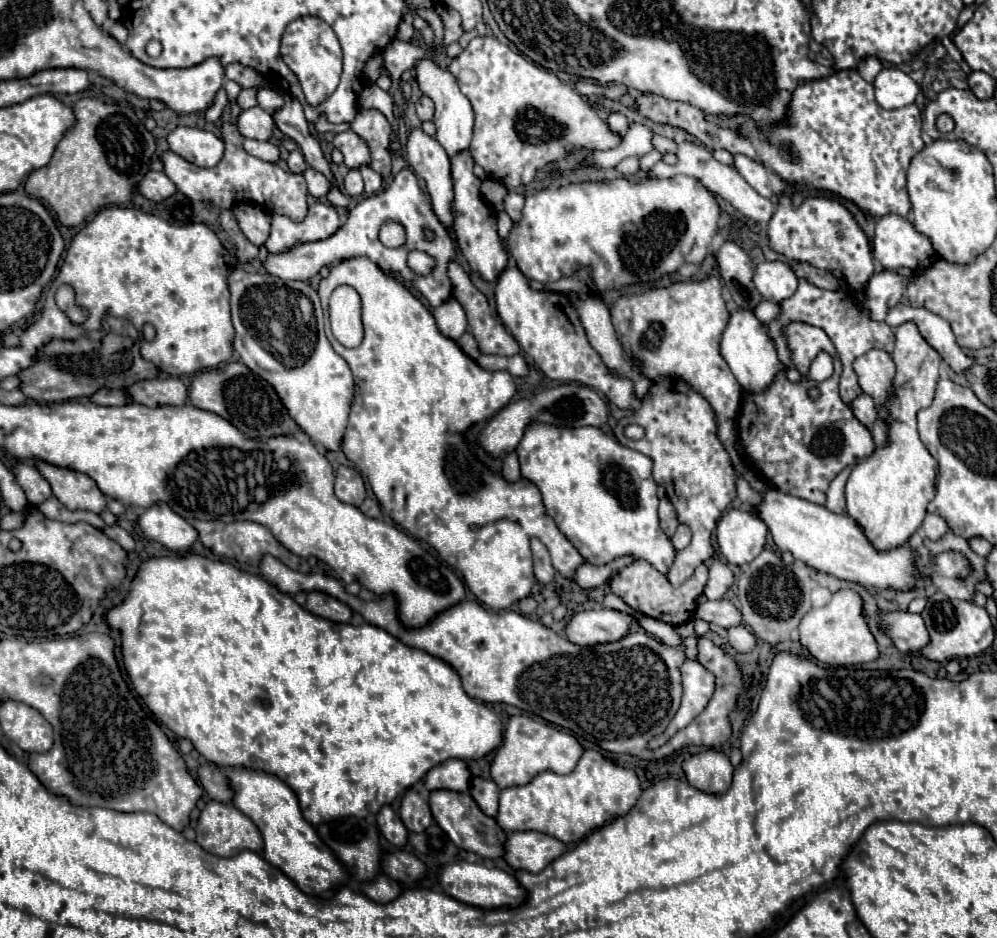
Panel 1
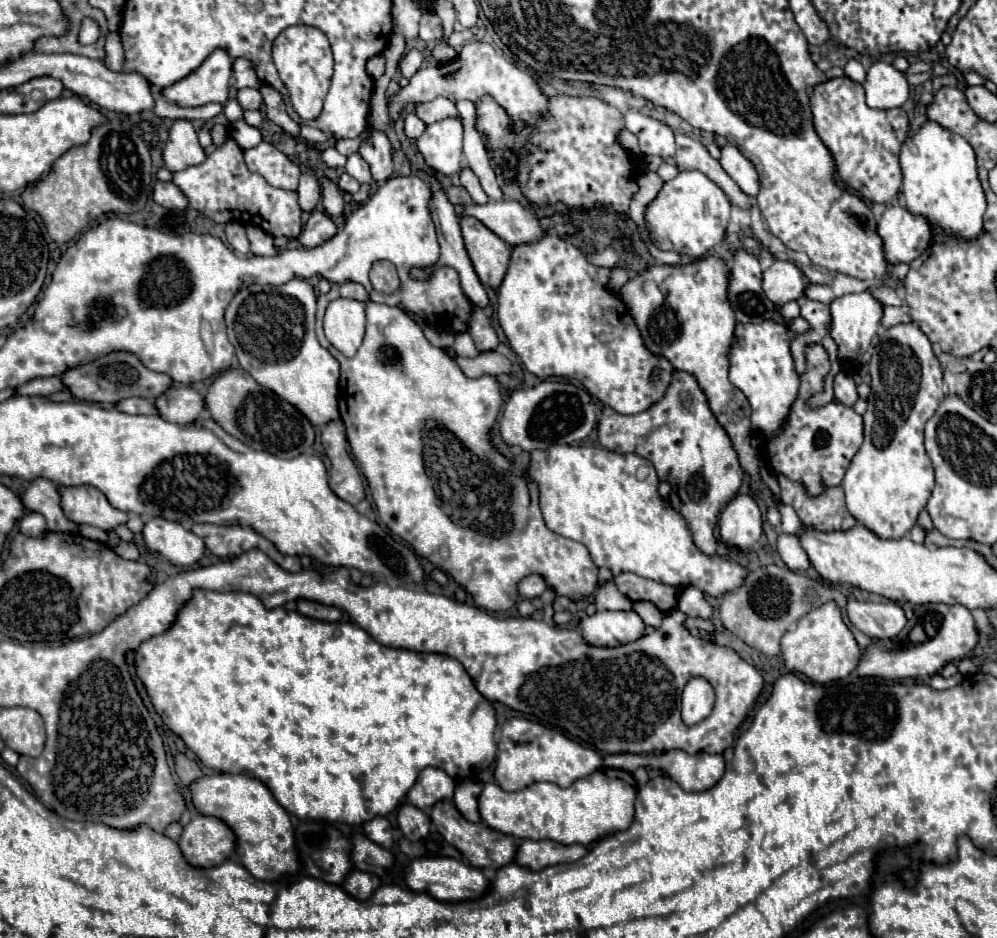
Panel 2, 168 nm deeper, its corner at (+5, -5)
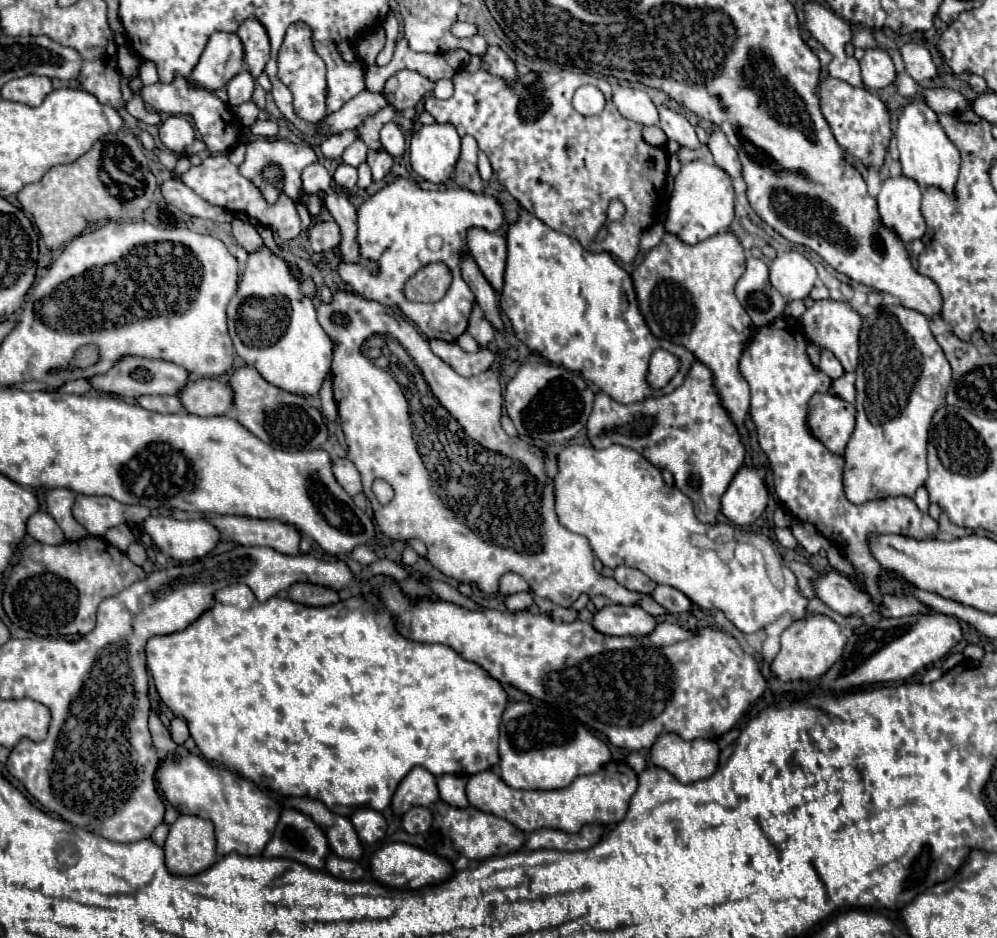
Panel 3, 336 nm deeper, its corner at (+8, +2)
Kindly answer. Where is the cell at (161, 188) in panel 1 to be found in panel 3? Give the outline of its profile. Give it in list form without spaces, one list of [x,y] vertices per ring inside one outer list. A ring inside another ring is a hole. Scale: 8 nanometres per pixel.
[[[166,180],[162,182],[162,196],[166,198],[168,204],[180,208],[182,212],[190,214],[190,216],[198,216],[198,218],[208,218],[208,220],[216,220],[216,222],[232,222],[234,214],[230,214],[224,208],[218,206],[210,206],[208,202],[204,202],[198,194],[194,194],[194,190],[190,190],[184,182],[180,180]]]

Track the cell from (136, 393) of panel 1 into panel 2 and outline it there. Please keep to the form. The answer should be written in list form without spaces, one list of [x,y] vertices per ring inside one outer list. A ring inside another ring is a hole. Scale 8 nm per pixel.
[[[173,385],[167,393],[155,399],[155,405],[169,423],[193,423],[197,421],[205,411],[205,399],[203,395],[185,385]]]

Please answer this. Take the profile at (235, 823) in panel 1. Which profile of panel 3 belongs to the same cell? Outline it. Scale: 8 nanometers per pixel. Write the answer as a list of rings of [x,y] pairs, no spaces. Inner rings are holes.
[[[180,814],[170,826],[164,852],[172,874],[190,876],[210,868],[218,860],[214,824],[206,818]]]

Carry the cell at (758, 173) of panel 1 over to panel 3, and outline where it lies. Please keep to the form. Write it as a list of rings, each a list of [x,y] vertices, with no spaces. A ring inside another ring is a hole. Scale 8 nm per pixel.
[[[720,130],[710,134],[708,148],[714,156],[716,166],[720,166],[730,178],[740,178],[742,176],[742,162],[738,158],[738,152],[730,146],[730,142],[726,140],[726,136]]]

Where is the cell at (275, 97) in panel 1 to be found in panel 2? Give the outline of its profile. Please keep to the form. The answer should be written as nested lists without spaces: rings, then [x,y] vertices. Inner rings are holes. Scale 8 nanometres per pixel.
[[[239,89],[237,91],[237,101],[243,109],[259,109],[263,103],[263,97],[257,89]]]

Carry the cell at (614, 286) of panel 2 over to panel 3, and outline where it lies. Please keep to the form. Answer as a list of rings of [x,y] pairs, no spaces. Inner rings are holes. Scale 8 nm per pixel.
[[[460,69],[452,77],[454,94],[448,100],[426,98],[424,108],[438,120],[450,122],[456,126],[460,136],[474,136],[478,148],[488,154],[492,168],[502,186],[526,208],[530,214],[538,216],[544,224],[554,230],[560,230],[576,238],[586,250],[592,252],[610,252],[622,262],[632,262],[638,254],[638,242],[642,232],[646,232],[654,222],[654,208],[664,190],[666,178],[666,150],[660,146],[650,146],[642,138],[642,126],[622,118],[618,108],[612,102],[612,88],[606,80],[596,78],[586,72],[530,72],[520,76],[514,86],[506,86],[500,78],[478,70],[466,74]],[[582,84],[594,84],[606,96],[606,106],[598,116],[582,116],[572,108],[572,94]],[[610,200],[622,200],[626,214],[622,220],[608,226],[608,236],[602,242],[596,242],[598,230],[606,222],[606,210]]]

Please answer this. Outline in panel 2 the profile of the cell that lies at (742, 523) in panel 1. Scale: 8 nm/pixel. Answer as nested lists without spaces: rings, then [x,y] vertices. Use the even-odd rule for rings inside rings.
[[[735,495],[719,517],[721,541],[741,551],[749,551],[761,537],[761,511],[753,495]]]

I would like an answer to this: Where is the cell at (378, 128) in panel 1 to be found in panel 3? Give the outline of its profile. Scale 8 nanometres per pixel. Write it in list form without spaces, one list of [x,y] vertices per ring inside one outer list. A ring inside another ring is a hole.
[[[370,150],[366,164],[372,170],[372,178],[382,180],[392,168],[392,156],[386,150]]]

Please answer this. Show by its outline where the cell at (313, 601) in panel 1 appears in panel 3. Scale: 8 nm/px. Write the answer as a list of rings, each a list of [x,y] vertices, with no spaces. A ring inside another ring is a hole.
[[[304,582],[290,586],[288,596],[290,596],[290,600],[304,604],[304,606],[332,606],[332,604],[340,602],[336,590],[330,590],[324,586],[314,586],[314,584],[304,584]]]

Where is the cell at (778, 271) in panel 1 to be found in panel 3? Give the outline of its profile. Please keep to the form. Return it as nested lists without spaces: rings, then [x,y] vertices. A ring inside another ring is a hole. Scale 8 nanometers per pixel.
[[[784,252],[770,264],[770,284],[786,300],[802,300],[816,284],[816,268],[800,252]]]

